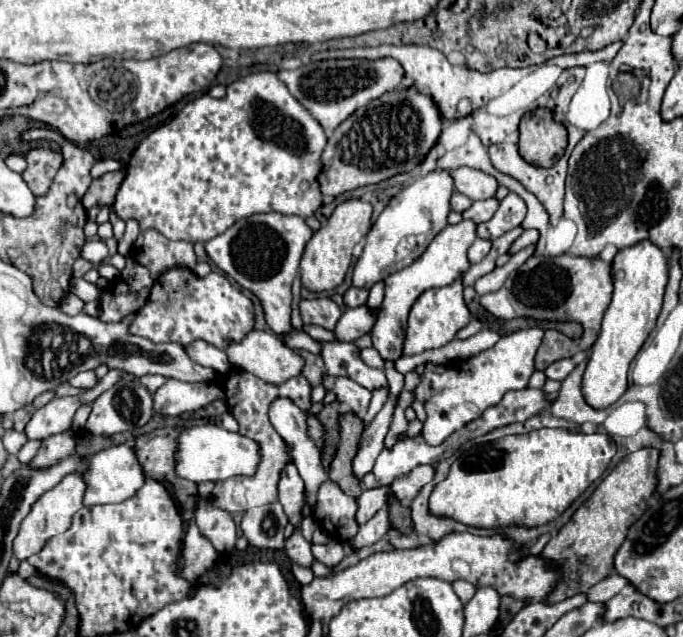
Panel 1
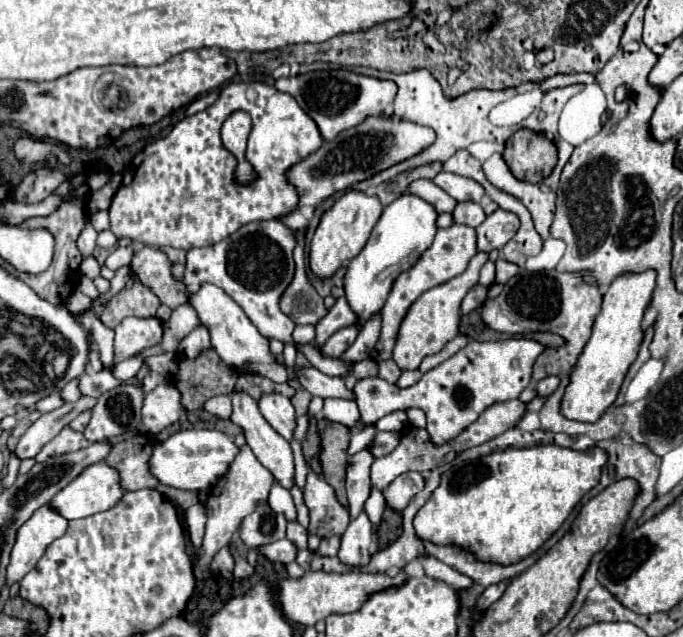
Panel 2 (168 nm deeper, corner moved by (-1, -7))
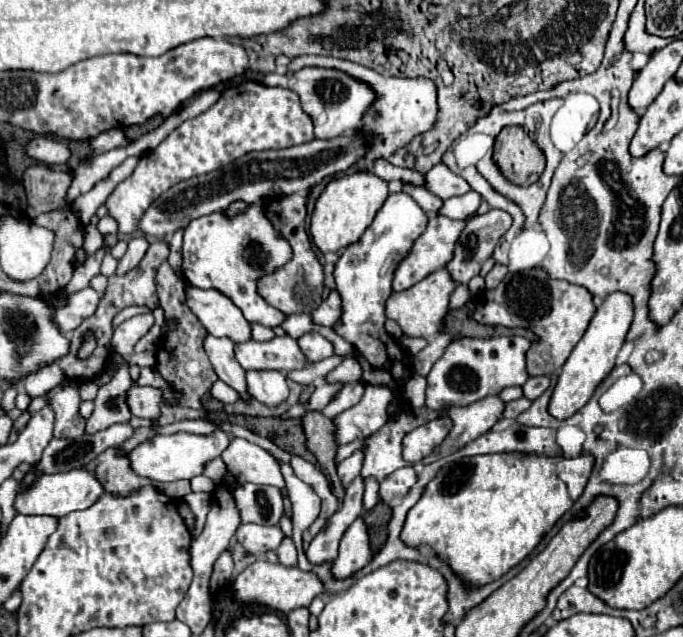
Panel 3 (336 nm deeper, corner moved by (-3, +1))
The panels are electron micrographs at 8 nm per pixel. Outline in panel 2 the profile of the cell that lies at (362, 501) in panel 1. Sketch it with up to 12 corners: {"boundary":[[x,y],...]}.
{"boundary":[[360,512],[342,534],[338,558],[348,566],[370,560],[372,524]]}

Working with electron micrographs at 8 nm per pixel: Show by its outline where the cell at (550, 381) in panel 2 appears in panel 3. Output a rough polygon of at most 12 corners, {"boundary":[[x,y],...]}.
{"boundary":[[548,376],[528,378],[522,392],[536,400],[550,386]]}

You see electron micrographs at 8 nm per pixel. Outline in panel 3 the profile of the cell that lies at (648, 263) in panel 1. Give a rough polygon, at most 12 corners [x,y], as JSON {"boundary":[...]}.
{"boundary":[[610,294],[564,362],[548,412],[576,414],[614,368],[634,316]]}

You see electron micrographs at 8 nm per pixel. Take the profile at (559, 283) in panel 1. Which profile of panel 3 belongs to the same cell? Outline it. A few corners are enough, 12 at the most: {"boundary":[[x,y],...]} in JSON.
{"boundary":[[544,270],[510,274],[472,318],[530,328],[530,376],[562,368],[592,294]]}

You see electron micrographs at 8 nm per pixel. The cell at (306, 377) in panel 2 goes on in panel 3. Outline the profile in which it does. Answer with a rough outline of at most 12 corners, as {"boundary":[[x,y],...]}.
{"boundary":[[290,336],[240,342],[244,370],[298,370],[308,364]]}

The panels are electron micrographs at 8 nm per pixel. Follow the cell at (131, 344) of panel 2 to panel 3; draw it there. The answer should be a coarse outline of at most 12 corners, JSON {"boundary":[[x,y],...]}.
{"boundary":[[140,314],[114,330],[112,350],[130,356],[152,328],[152,314]]}

